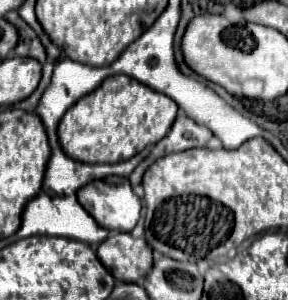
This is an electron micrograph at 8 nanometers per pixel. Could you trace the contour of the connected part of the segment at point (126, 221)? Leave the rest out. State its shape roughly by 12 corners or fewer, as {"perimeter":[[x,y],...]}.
{"perimeter":[[127,178],[93,180],[77,192],[99,226],[131,232],[141,200]]}

